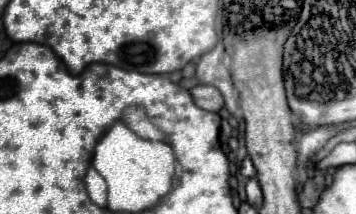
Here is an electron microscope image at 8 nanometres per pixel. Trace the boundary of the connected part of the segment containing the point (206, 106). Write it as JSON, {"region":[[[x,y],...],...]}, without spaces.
{"region":[[[199,84],[199,86],[195,86],[195,88],[191,90],[191,94],[193,94],[193,100],[197,102],[197,106],[201,106],[203,110],[219,112],[219,110],[223,108],[223,104],[225,104],[221,92],[219,92],[217,88],[213,88],[213,86],[203,86],[203,84]]]}

